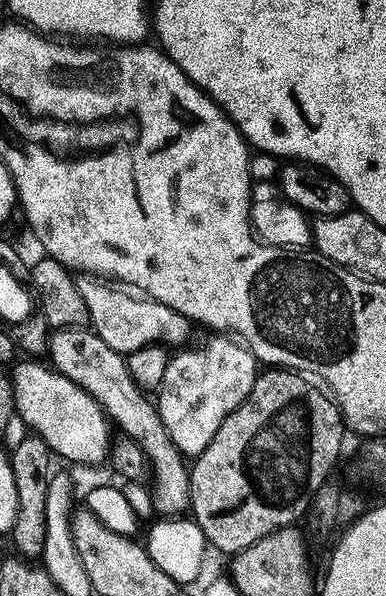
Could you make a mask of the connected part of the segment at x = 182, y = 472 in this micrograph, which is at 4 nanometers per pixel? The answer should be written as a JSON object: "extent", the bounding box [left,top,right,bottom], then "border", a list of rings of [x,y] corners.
{"extent":[47,329,192,517],"border":[[[92,329],[56,331],[51,336],[47,354],[52,355],[51,366],[70,381],[77,383],[83,391],[93,395],[115,426],[120,426],[120,431],[144,451],[151,466],[151,478],[154,480],[155,510],[164,517],[187,516],[192,506],[189,464],[174,445],[157,406],[153,400],[151,403],[146,398],[149,396],[131,377],[127,358],[106,345],[102,337]]]}

